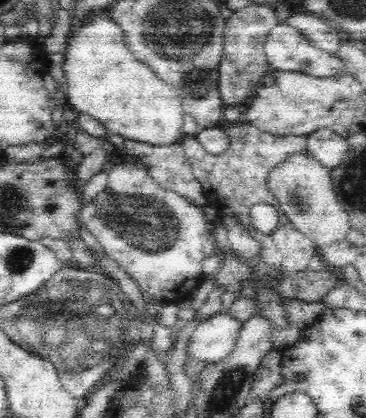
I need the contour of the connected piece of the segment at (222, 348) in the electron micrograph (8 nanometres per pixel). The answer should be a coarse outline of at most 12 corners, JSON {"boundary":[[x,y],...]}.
{"boundary":[[216,312],[193,330],[188,362],[230,356],[240,324]]}

